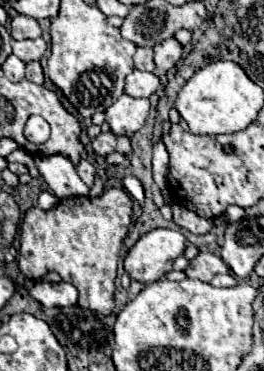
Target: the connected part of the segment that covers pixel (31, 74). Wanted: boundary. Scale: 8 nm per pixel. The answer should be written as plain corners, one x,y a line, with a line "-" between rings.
30,61
26,63
26,79
42,85
44,83
44,75
42,75
42,67
40,67
40,61

